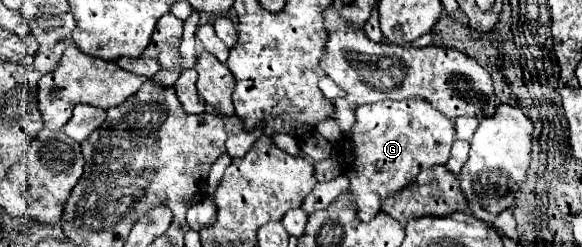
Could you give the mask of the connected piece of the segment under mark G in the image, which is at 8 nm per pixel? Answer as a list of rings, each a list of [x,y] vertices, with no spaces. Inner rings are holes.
[[[424,97],[404,101],[380,101],[376,105],[360,105],[354,109],[356,123],[350,137],[354,149],[354,167],[348,169],[350,191],[356,197],[358,217],[370,221],[380,211],[380,201],[402,185],[416,181],[422,169],[444,165],[456,139],[454,121],[438,111]]]

